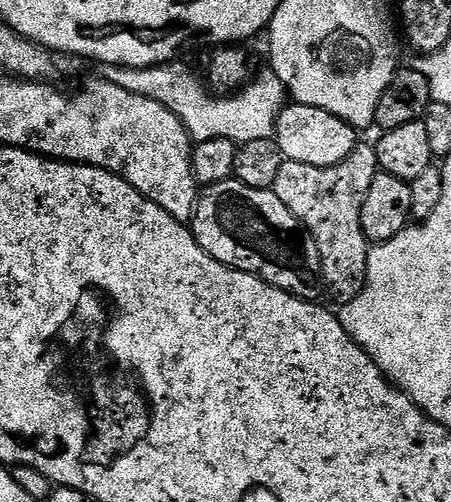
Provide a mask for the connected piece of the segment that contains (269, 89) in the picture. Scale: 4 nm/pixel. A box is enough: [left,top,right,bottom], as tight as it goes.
[113,62,289,142]

